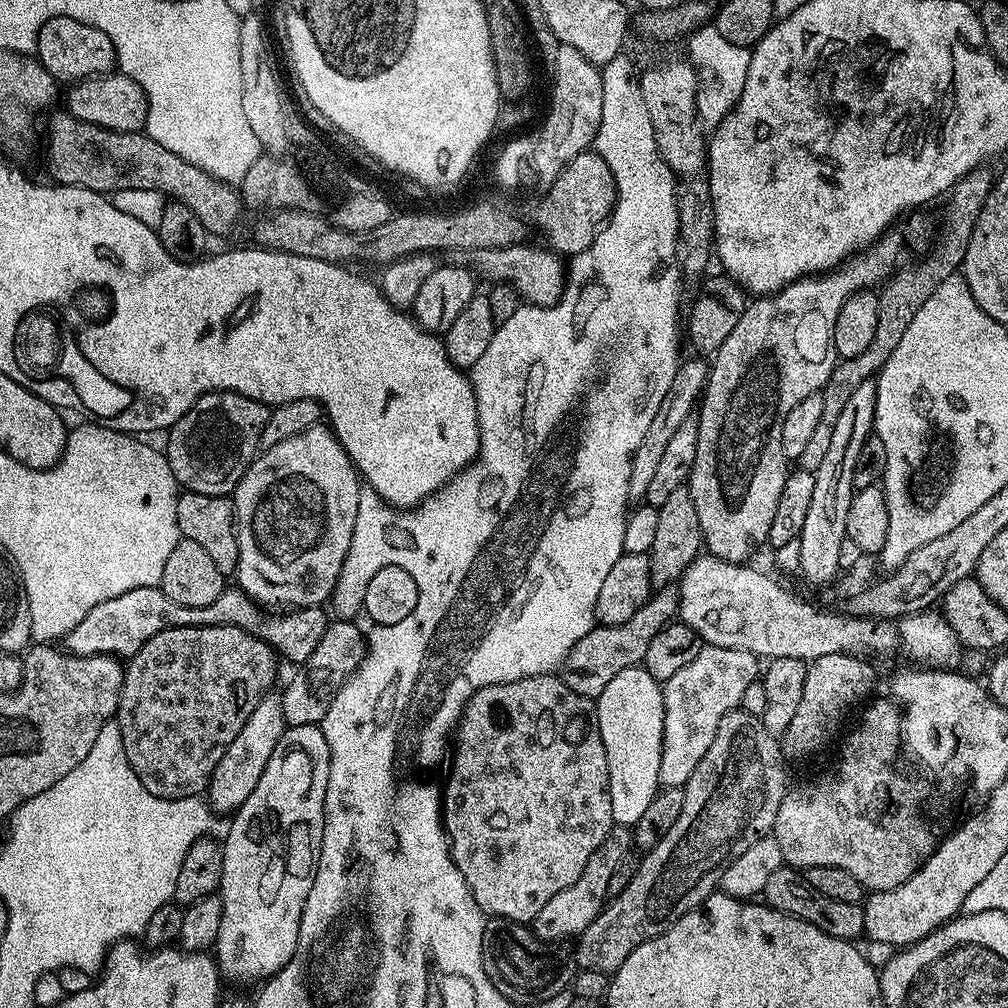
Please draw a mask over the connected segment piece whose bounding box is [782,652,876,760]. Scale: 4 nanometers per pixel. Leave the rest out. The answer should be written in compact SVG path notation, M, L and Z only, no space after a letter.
M843 652L826 654L808 664L798 710L790 726L786 726L782 737L782 751L785 757L792 759L793 756L794 759L800 760L803 756L812 756L815 752L822 751L835 738L844 715L855 704L863 705L873 695L871 692L876 684L876 672L868 663L867 659Z

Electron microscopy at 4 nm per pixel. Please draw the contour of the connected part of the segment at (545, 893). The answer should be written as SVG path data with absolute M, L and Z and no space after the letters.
M559 675L531 676L505 684L491 684L479 688L467 704L460 722L454 729L456 753L452 756L452 773L448 776L448 785L442 788L442 823L448 834L448 847L452 849L452 861L458 866L466 886L470 886L470 894L474 894L474 902L489 917L502 920L515 920L517 924L527 925L535 920L538 910L558 894L558 890L566 890L566 886L574 886L578 882L578 874L586 870L586 862L590 862L590 854L602 846L614 827L610 810L610 790L608 789L608 767L606 766L606 746L602 746L602 734L598 730L598 722L593 705L585 697L580 696L570 686L564 684Z

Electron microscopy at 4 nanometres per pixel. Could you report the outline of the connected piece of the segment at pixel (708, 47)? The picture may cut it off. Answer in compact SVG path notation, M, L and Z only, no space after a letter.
M701 26L687 37L687 55L696 69L696 115L704 126L715 126L726 119L728 113L736 107L738 98L746 86L749 49L742 46L723 43L716 34L715 27Z

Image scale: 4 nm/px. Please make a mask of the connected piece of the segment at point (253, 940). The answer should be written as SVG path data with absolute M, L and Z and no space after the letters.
M294 724L285 727L282 738L278 738L278 746L274 746L274 754L270 754L270 762L266 762L266 770L262 770L262 778L258 778L258 786L254 786L254 794L250 794L250 798L246 798L246 802L242 807L236 809L231 817L230 834L222 842L224 861L222 862L222 878L218 889L222 904L222 922L214 945L214 956L218 961L220 975L225 981L237 980L240 984L248 984L251 980L263 982L278 970L285 968L296 956L300 945L302 910L306 904L306 898L314 886L316 867L320 861L320 847L324 833L324 799L326 798L326 786L329 778L330 746L326 746L324 731L315 724Z

